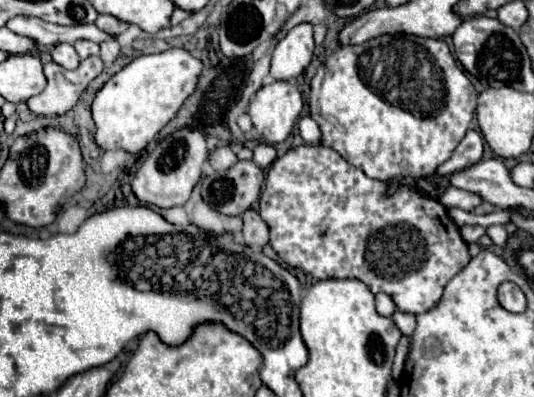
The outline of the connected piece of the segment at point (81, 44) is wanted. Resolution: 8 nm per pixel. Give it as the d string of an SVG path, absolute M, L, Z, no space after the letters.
M80 39L80 41L74 43L74 49L76 49L76 53L80 55L80 59L86 59L86 57L90 57L90 55L98 55L98 43L92 43L92 41Z

